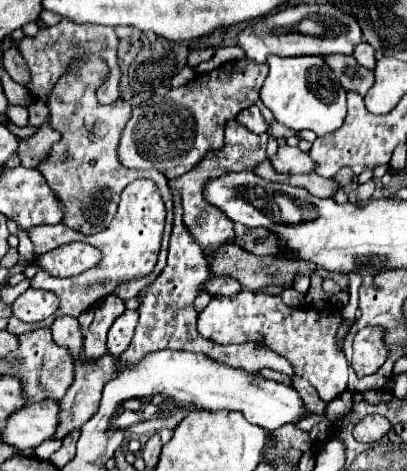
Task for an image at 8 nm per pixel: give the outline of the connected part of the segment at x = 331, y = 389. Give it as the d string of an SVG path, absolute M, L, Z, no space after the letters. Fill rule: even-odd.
M243 289L235 297L215 295L209 305L199 313L197 331L205 339L217 343L247 343L263 339L271 351L283 355L291 363L295 375L305 377L319 391L319 397L323 401L333 401L347 389L349 369L347 359L339 351L335 341L339 323L341 311L335 307L329 307L325 313L319 313L315 309L295 309L287 307L279 295ZM299 335L305 337L301 337L299 341Z

